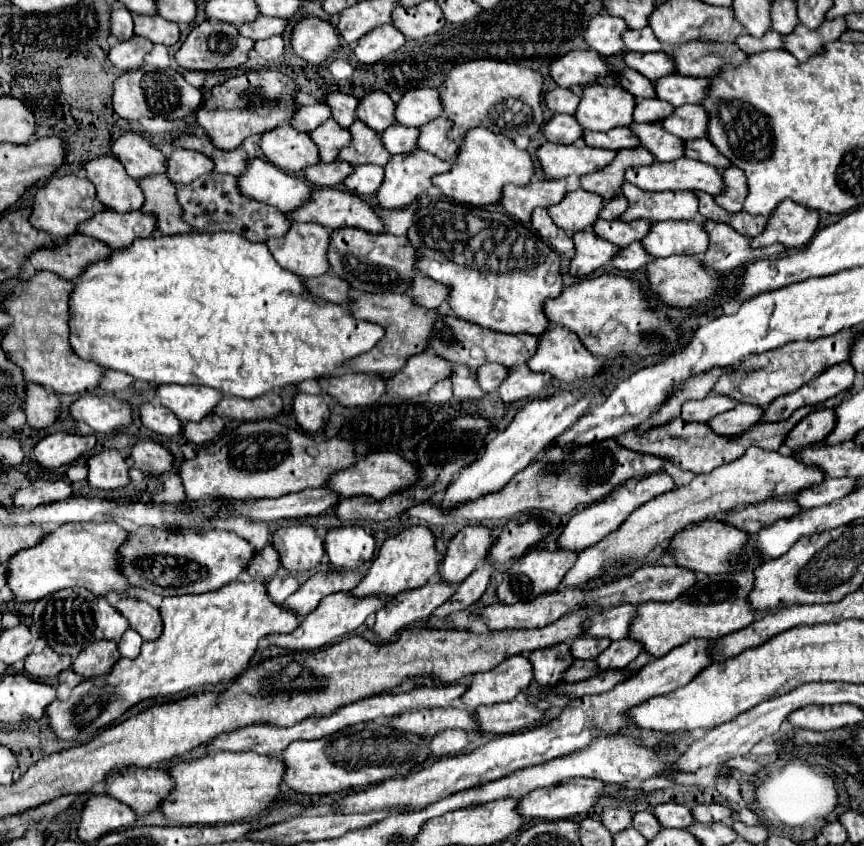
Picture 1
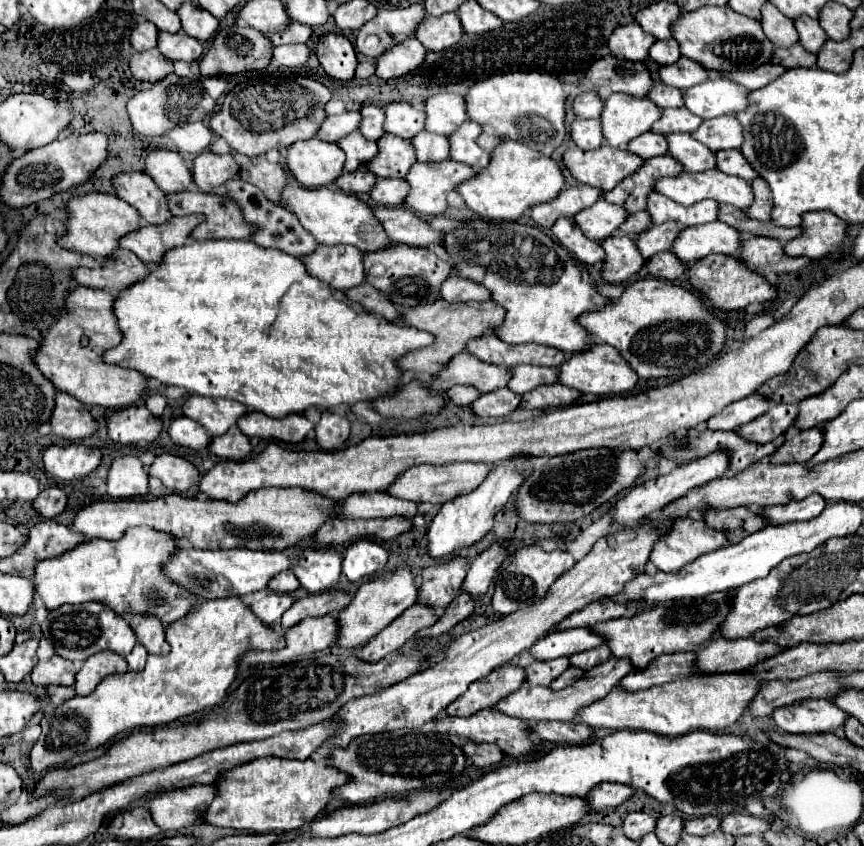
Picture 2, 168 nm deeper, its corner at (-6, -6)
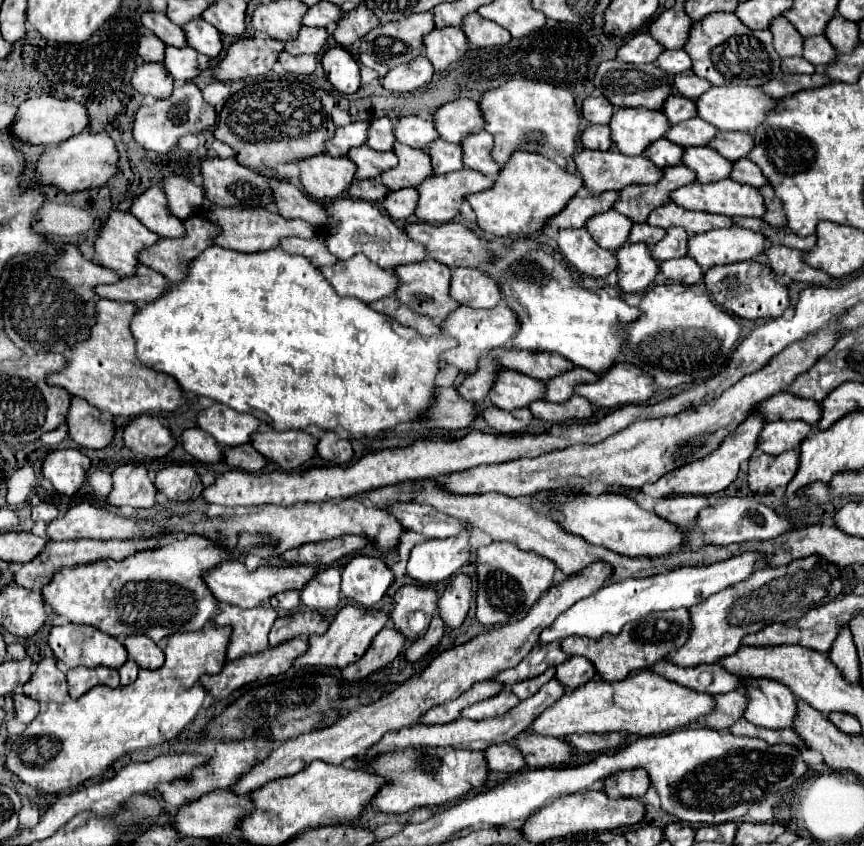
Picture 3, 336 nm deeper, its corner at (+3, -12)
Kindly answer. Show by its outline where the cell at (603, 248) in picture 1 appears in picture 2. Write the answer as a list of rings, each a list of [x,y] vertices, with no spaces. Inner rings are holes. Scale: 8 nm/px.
[[[609,236],[601,244],[605,250],[605,262],[601,270],[603,282],[613,282],[613,284],[627,282],[645,264],[645,258],[639,254],[633,238],[629,236],[621,238]]]

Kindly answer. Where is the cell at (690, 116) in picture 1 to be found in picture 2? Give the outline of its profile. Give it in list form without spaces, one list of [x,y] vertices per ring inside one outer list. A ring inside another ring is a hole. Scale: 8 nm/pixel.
[[[725,116],[725,118],[711,118],[705,120],[697,132],[691,136],[701,140],[701,144],[709,146],[709,150],[729,150],[729,148],[739,148],[741,146],[741,124],[737,122],[735,116]]]

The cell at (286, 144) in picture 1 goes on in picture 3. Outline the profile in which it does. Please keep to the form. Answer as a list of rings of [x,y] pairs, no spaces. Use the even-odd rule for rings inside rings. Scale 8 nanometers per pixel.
[[[320,154],[314,158],[298,160],[296,164],[302,170],[302,186],[316,200],[340,198],[356,174],[356,164],[346,156],[334,158]]]

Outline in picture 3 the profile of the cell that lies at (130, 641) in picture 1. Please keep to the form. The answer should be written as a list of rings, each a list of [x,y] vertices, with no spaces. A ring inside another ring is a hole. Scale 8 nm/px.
[[[128,660],[118,672],[120,672],[120,684],[122,686],[128,686],[128,684],[132,684],[136,678],[138,678],[138,664],[134,662],[134,660]]]

